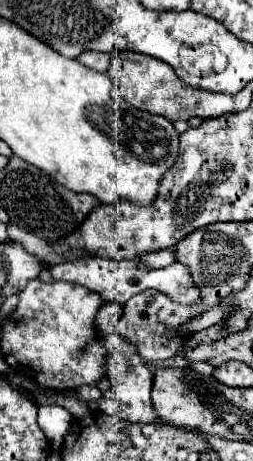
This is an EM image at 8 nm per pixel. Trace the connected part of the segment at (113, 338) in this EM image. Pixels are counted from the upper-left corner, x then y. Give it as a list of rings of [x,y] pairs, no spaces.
[[[118,334],[106,336],[104,344],[108,348],[108,378],[112,382],[112,388],[106,394],[102,394],[100,400],[90,404],[92,410],[100,410],[130,422],[158,422],[150,402],[150,390],[152,390],[150,366],[138,356],[136,346],[130,340],[120,338]]]

